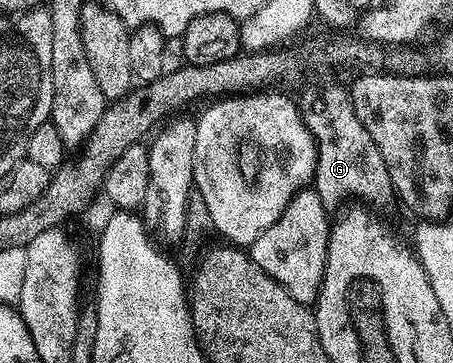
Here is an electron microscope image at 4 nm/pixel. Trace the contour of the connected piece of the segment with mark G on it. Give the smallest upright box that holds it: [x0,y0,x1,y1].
[297,83,395,208]

